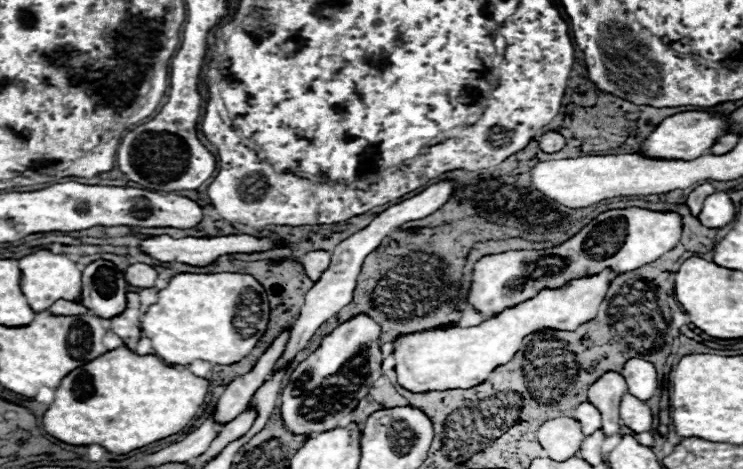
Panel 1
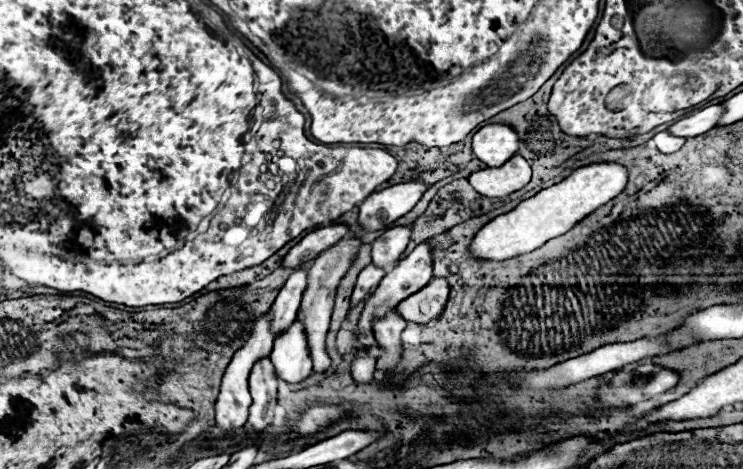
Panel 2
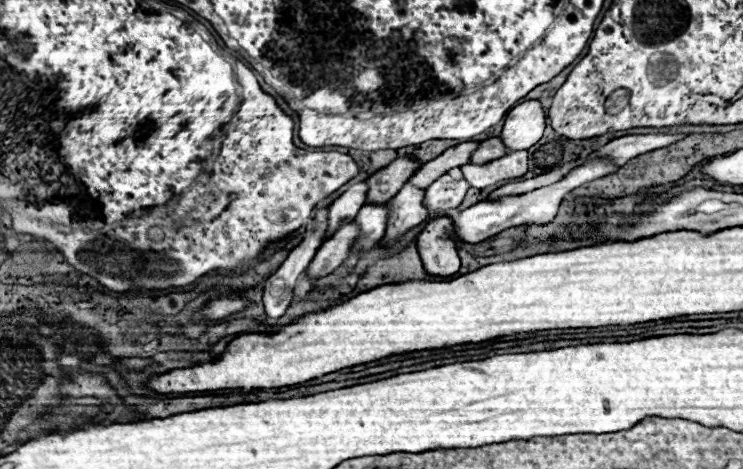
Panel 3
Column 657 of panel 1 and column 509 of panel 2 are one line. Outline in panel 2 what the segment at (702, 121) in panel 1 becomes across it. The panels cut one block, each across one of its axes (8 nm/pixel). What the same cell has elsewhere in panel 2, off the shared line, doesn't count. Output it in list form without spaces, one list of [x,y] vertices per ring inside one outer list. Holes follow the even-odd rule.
[[[490,124],[480,128],[472,138],[472,154],[486,166],[500,166],[518,150],[518,134],[510,126]]]

